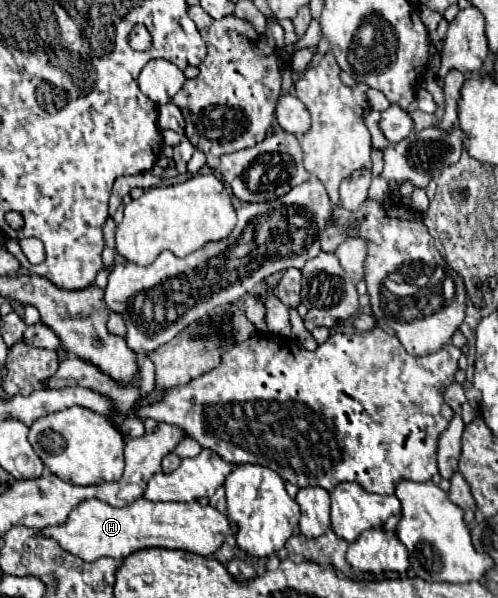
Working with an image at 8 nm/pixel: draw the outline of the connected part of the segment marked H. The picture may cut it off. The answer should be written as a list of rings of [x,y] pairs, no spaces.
[[[143,497],[125,505],[111,507],[99,499],[87,499],[77,505],[69,519],[61,527],[47,527],[43,535],[49,535],[59,541],[59,545],[81,557],[83,561],[95,561],[101,557],[125,559],[135,551],[165,547],[165,549],[185,549],[195,555],[209,557],[221,549],[225,539],[235,537],[239,531],[237,523],[229,521],[227,515],[219,513],[211,505],[193,503],[153,503]]]

